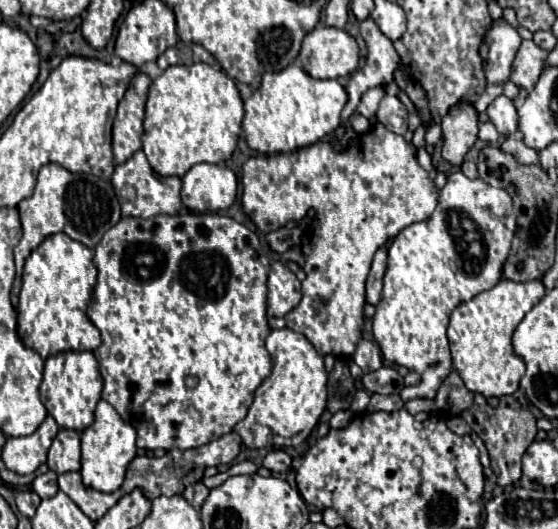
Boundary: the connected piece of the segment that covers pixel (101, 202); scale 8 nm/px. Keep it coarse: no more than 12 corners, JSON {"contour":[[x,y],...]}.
{"contour":[[39,170],[19,206],[27,258],[63,232],[93,250],[121,218],[111,182]]}

